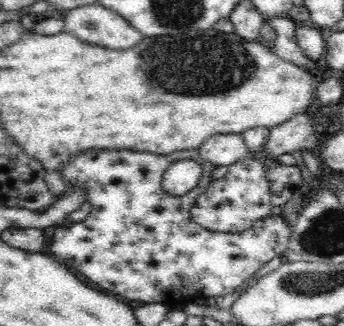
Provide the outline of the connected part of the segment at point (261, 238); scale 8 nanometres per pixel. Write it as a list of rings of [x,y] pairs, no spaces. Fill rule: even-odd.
[[[92,149],[74,154],[58,166],[57,172],[65,186],[85,192],[86,202],[90,202],[90,214],[76,226],[68,229],[58,227],[51,245],[44,246],[42,253],[54,257],[60,264],[66,264],[68,260],[68,264],[74,266],[80,274],[92,278],[90,282],[98,284],[102,293],[125,298],[132,305],[158,302],[169,309],[181,309],[200,299],[240,292],[240,288],[250,282],[264,264],[285,254],[293,236],[294,221],[282,215],[269,215],[255,221],[249,230],[235,234],[212,233],[192,223],[190,205],[210,186],[214,169],[208,160],[202,158],[198,149],[164,155],[129,149]],[[188,158],[201,165],[203,173],[200,182],[190,192],[182,196],[172,196],[162,187],[164,172],[174,162]]]

